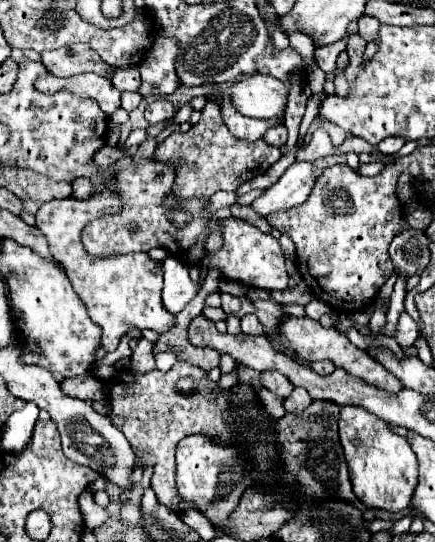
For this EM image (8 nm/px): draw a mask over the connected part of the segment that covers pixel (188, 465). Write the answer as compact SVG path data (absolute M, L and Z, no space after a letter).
M187 436L177 446L177 490L183 500L191 500L215 524L225 522L239 504L241 494L251 484L243 458L233 448L223 448L207 436Z

